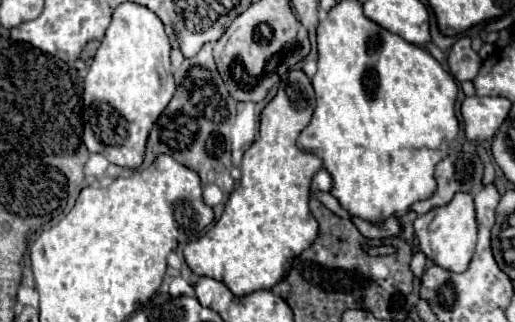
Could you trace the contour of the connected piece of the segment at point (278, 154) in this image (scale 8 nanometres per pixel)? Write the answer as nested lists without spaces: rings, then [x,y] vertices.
[[[290,70],[286,78],[280,82],[276,96],[266,104],[266,108],[260,114],[258,140],[244,152],[244,160],[240,166],[242,180],[238,190],[230,194],[222,218],[202,238],[190,242],[184,248],[184,258],[192,272],[196,272],[198,276],[210,276],[214,280],[224,282],[234,296],[246,296],[256,290],[270,290],[276,282],[284,278],[286,268],[294,260],[294,256],[306,250],[314,242],[314,236],[318,234],[318,222],[310,216],[308,200],[310,182],[314,174],[322,168],[322,160],[314,154],[302,152],[296,146],[298,134],[308,126],[312,118],[314,106],[316,98],[310,78],[302,70]]]

